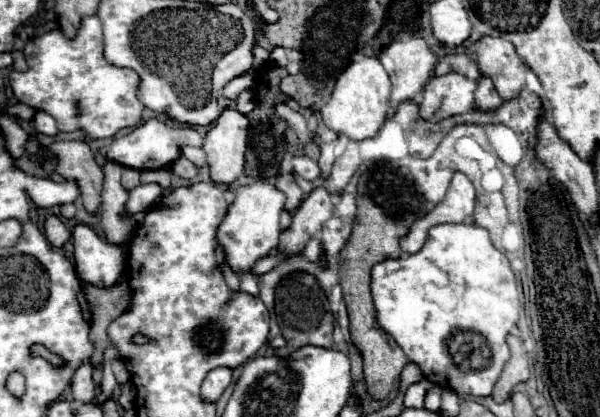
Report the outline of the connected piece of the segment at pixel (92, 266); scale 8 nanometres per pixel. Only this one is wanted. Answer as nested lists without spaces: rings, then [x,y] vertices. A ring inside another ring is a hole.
[[[76,226],[74,238],[74,264],[78,276],[98,288],[110,288],[116,284],[124,268],[124,252],[120,246],[112,246],[96,236],[90,226]]]

